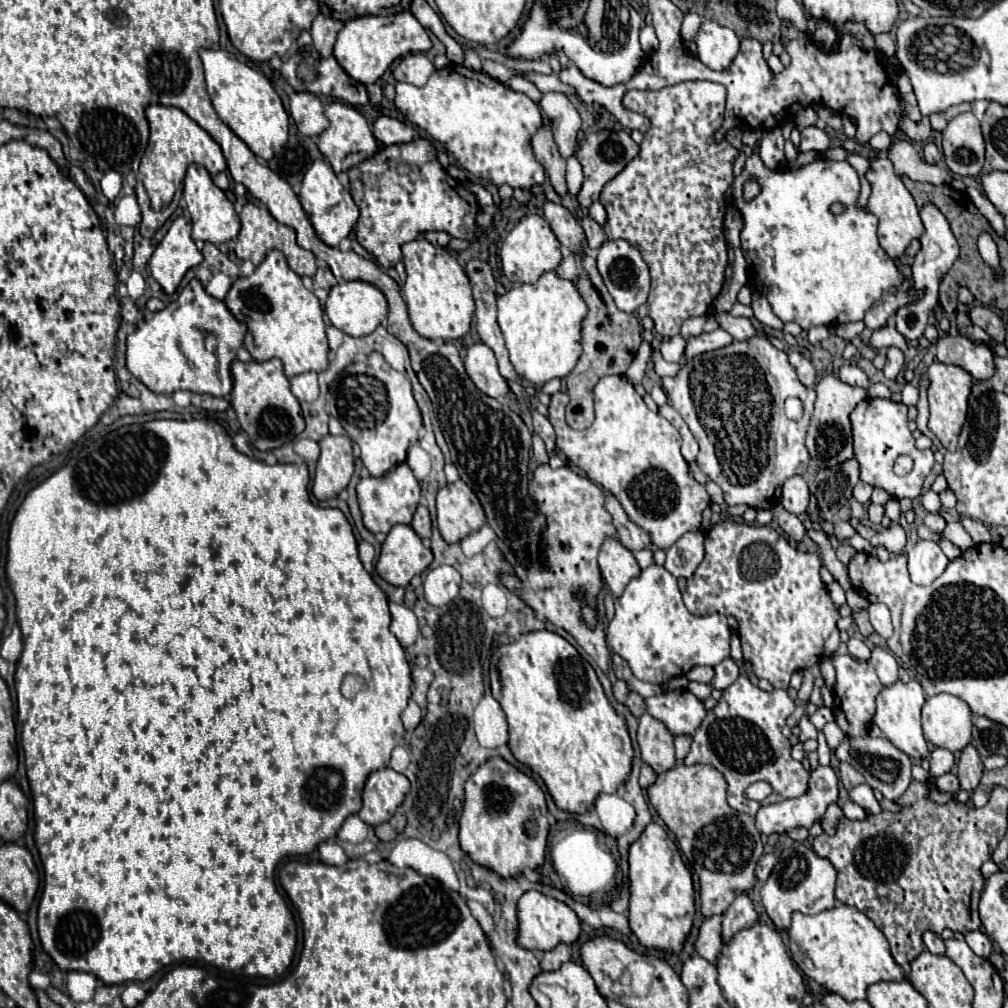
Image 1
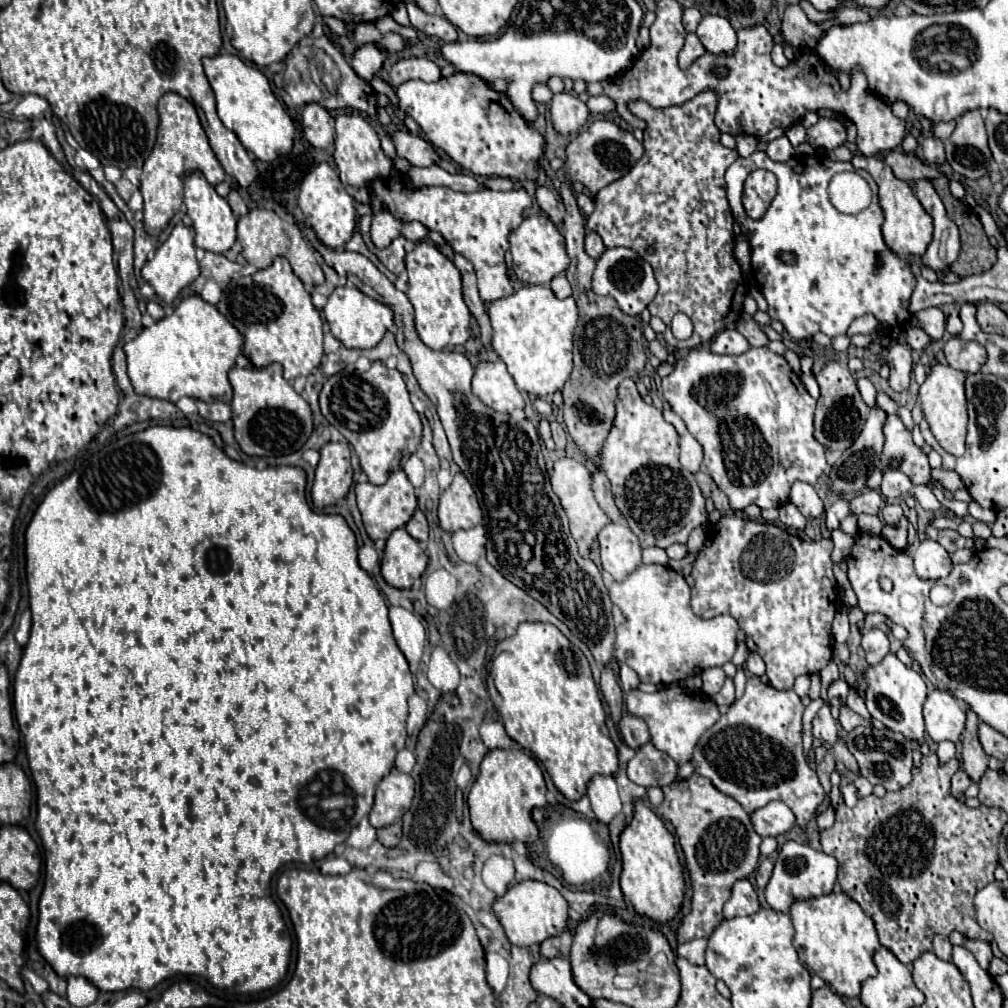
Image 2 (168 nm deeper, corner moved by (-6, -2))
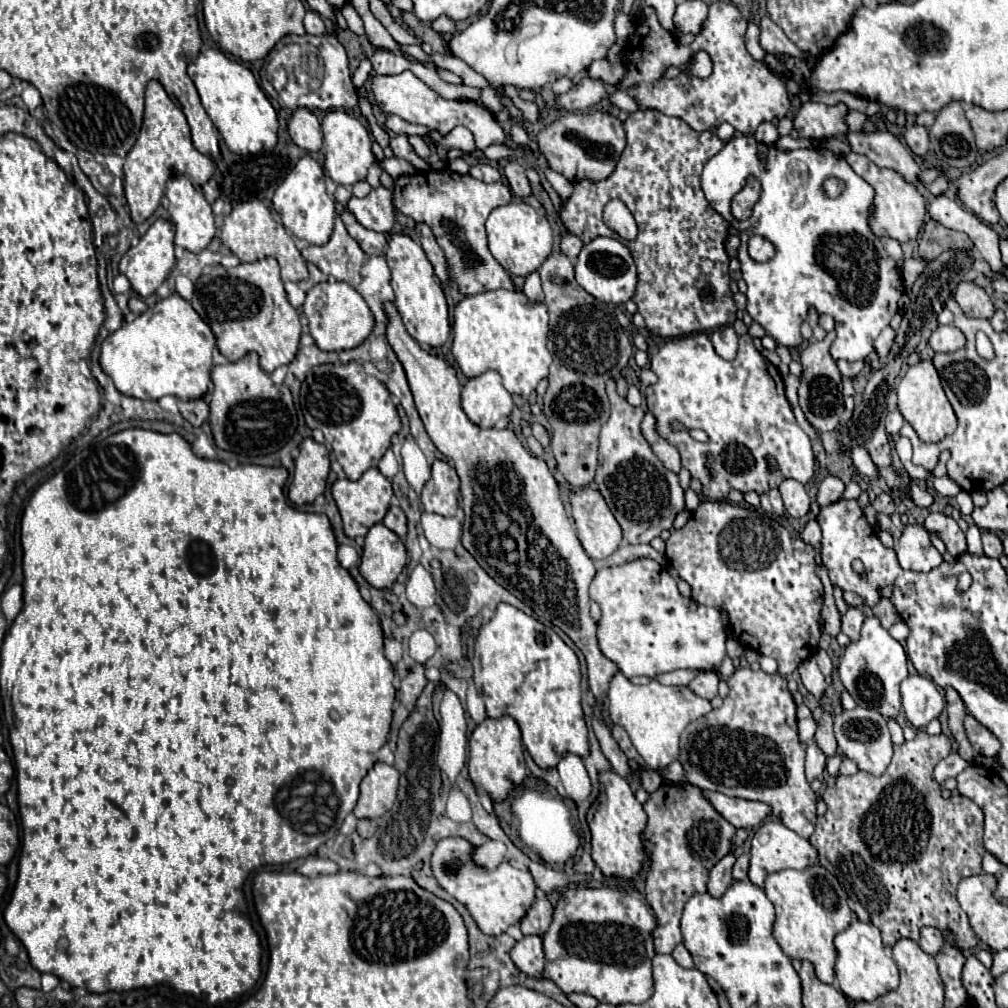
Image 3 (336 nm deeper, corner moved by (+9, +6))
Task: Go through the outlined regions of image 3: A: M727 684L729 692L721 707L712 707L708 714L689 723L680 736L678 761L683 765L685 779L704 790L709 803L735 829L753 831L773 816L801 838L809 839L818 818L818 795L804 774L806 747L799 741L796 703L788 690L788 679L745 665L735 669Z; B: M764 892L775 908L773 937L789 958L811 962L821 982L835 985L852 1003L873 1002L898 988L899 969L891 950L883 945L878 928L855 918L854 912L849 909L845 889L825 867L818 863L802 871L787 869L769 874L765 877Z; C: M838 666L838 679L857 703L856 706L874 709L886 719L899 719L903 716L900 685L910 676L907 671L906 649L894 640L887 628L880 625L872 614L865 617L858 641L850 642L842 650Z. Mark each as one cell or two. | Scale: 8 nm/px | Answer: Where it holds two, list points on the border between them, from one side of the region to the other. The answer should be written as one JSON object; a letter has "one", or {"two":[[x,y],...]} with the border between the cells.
{"A":{"two":[[704,791],[706,789],[719,791],[734,797],[764,801],[770,807],[772,815]]},"B":{"two":[[854,917],[848,926],[833,938],[834,947],[837,952],[834,962],[835,984]]},"C":"one"}

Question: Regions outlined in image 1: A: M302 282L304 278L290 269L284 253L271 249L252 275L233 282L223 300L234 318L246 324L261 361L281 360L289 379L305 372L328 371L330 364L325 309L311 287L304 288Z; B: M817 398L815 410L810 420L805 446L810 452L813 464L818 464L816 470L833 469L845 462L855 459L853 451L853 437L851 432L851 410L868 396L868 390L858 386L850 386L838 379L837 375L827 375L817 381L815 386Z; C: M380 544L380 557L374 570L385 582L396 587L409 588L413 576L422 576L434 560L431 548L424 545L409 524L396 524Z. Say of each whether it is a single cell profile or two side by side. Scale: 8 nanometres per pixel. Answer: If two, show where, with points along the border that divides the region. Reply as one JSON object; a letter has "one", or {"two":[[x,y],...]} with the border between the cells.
{"A":"one","B":"one","C":"one"}

